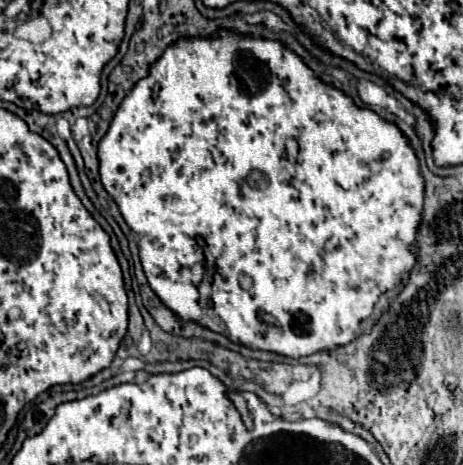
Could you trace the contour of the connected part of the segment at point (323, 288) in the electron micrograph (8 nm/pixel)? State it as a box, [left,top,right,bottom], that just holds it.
[98,30,424,358]

